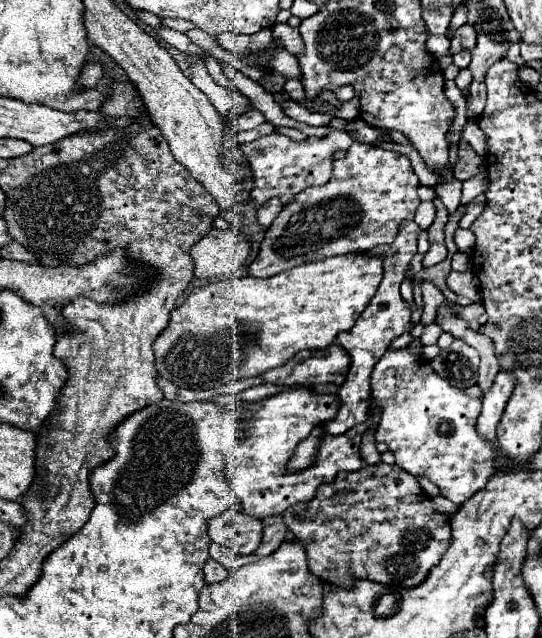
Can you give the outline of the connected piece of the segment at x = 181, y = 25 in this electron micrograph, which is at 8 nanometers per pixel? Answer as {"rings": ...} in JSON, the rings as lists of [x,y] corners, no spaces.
{"rings":[[[165,18],[165,19],[162,19],[162,21],[164,26],[182,33],[186,33],[189,30],[192,30],[195,28],[195,25],[193,23],[182,19]]]}

